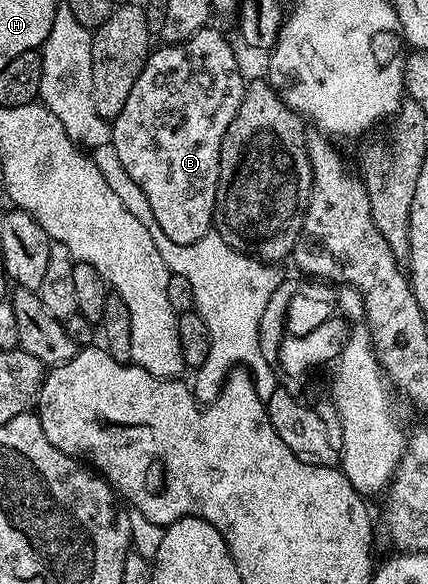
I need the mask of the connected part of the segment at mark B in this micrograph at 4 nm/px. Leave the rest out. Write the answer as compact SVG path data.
M207 28L196 32L186 42L175 42L173 44L162 44L151 53L150 59L144 64L136 84L132 84L132 93L129 94L124 108L120 108L120 116L112 119L113 141L116 152L120 155L120 161L124 163L124 168L132 180L148 196L148 204L152 208L152 216L156 216L156 224L160 224L160 232L168 236L176 244L192 244L200 240L204 235L211 233L214 224L214 205L218 199L218 169L220 168L220 144L224 140L224 132L228 132L228 124L236 116L236 108L240 108L240 100L244 96L248 82L242 79L242 70L238 67L238 58L234 55L234 50L230 47L230 42L218 30Z

